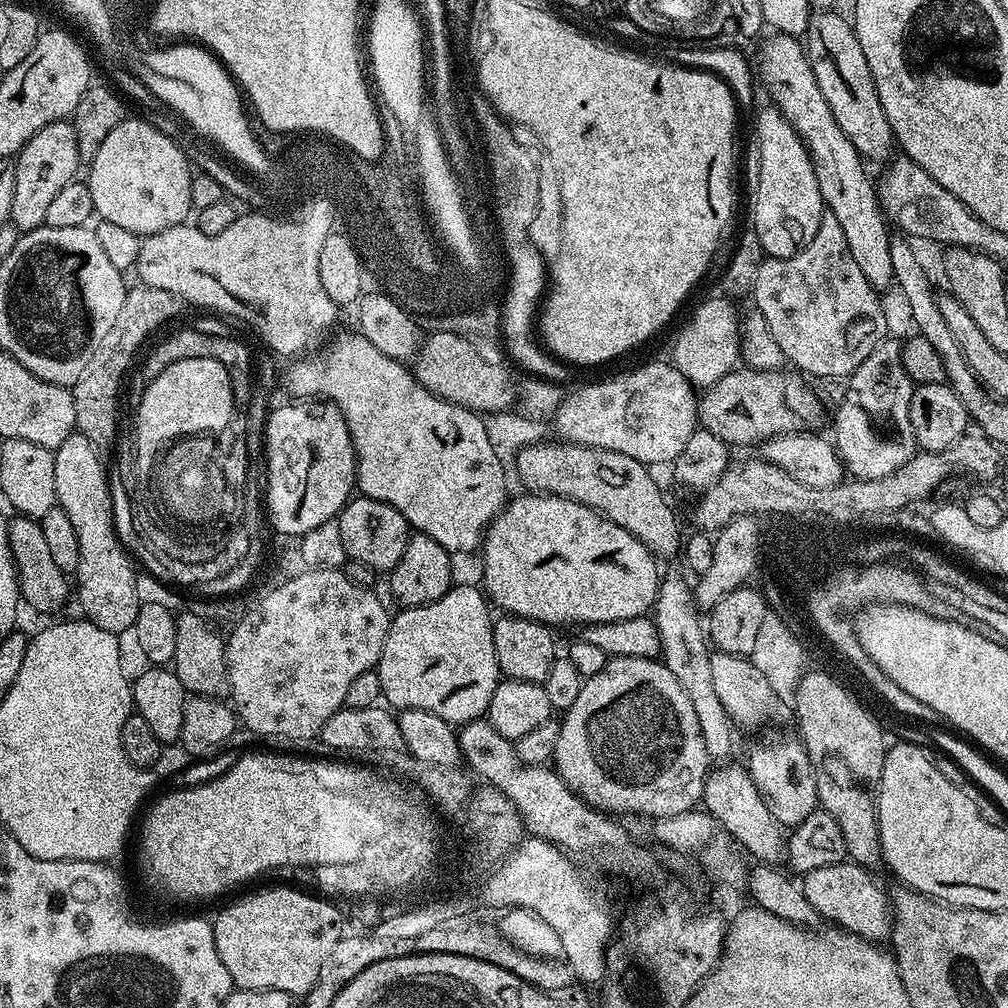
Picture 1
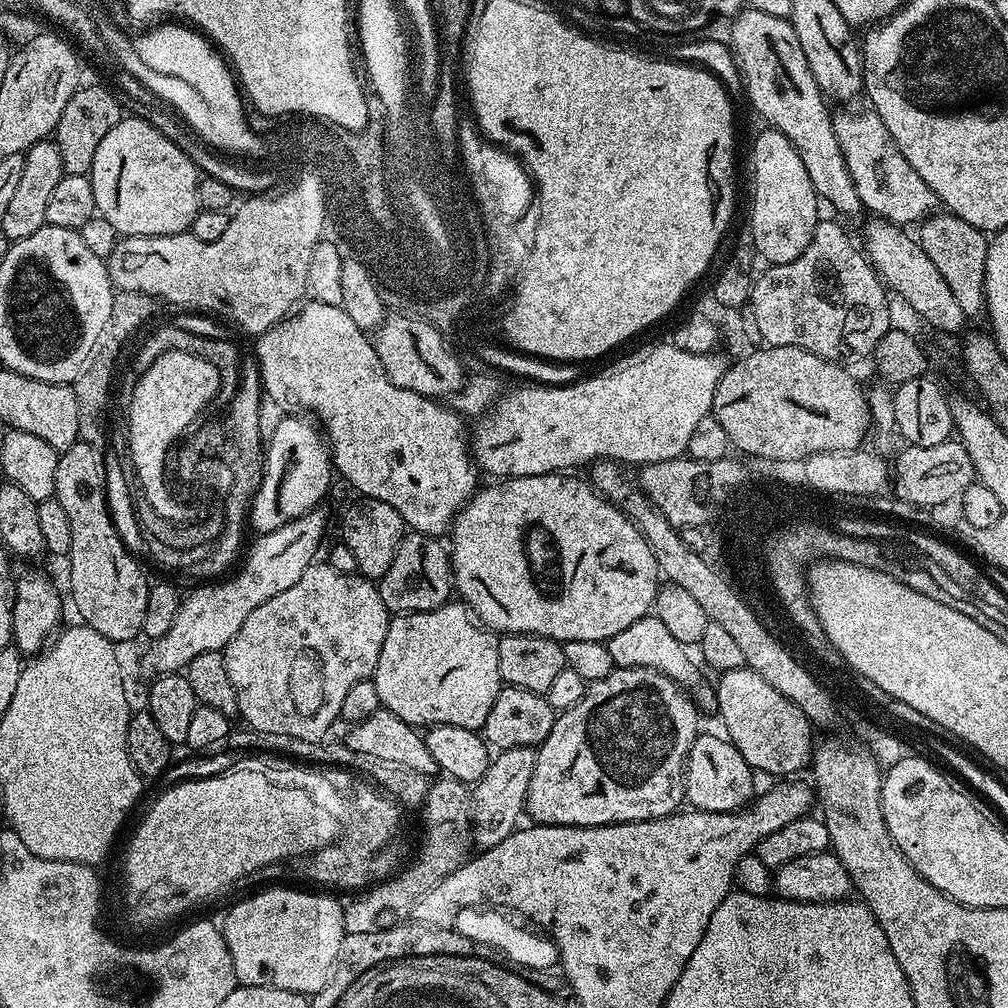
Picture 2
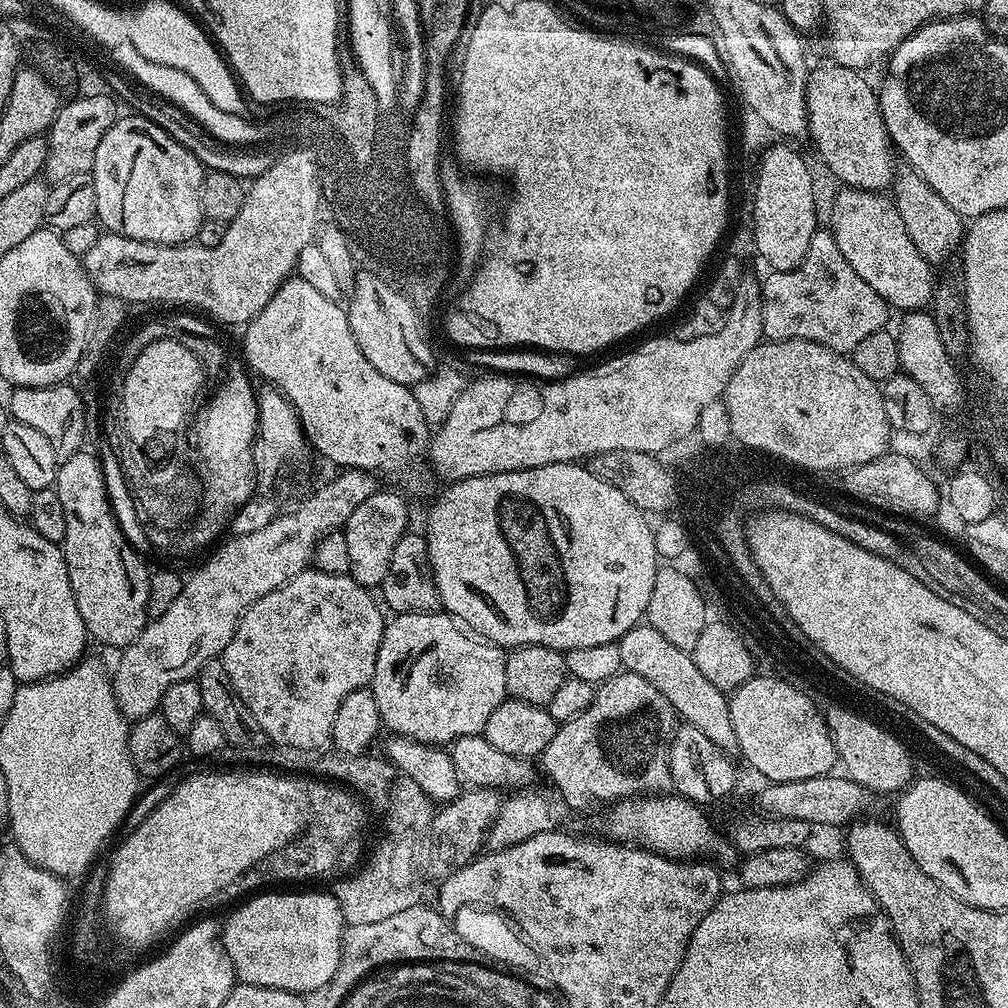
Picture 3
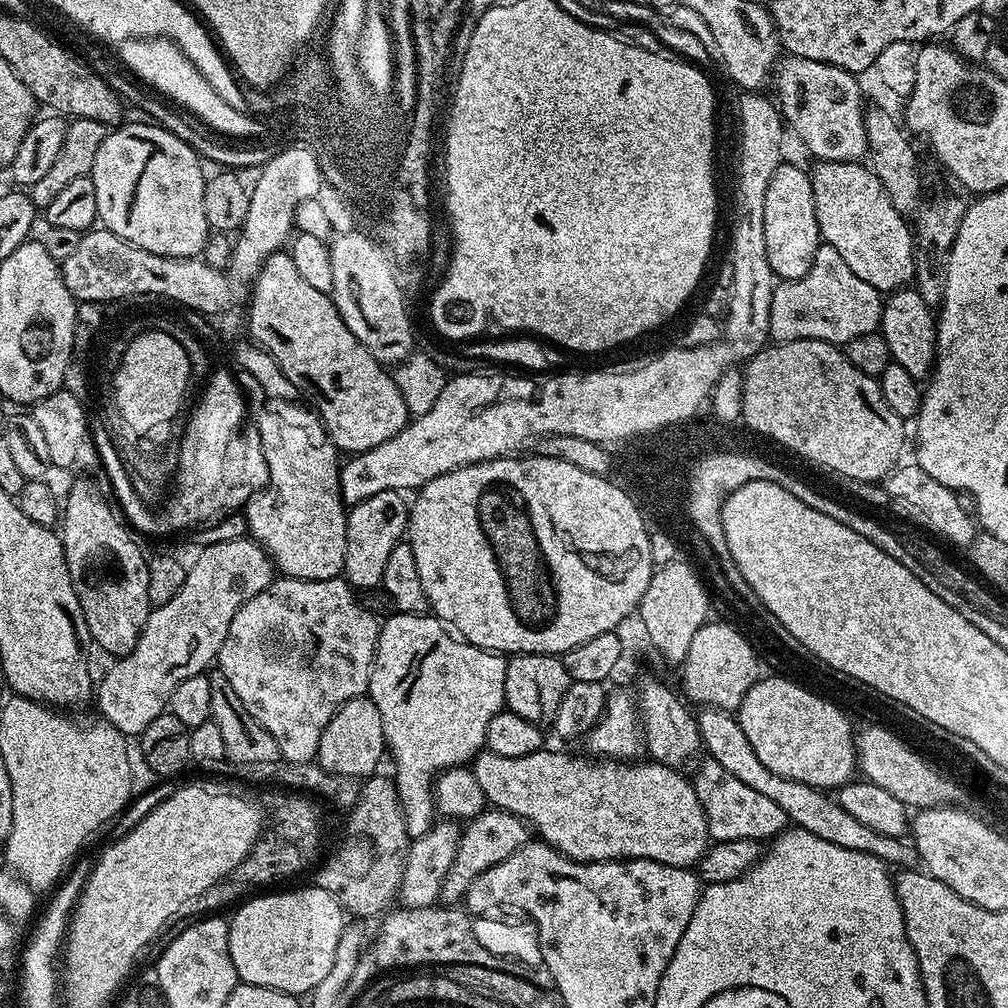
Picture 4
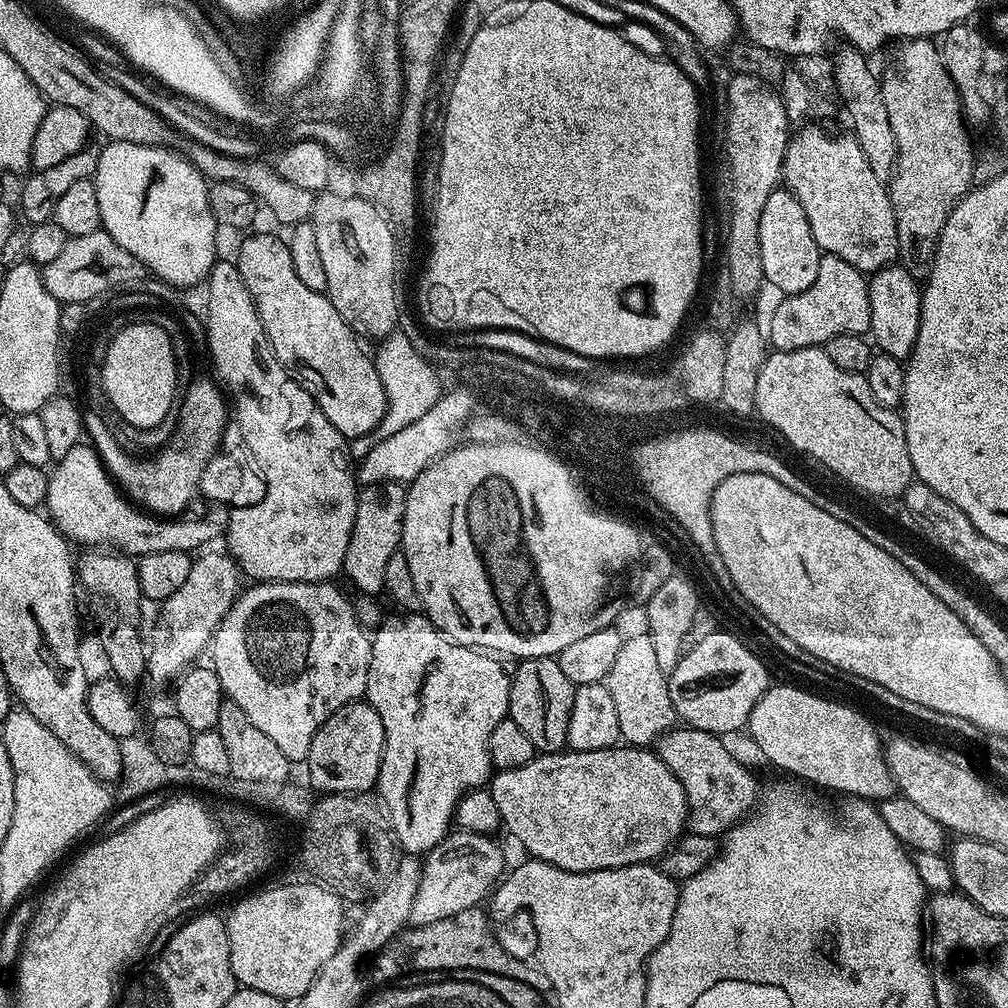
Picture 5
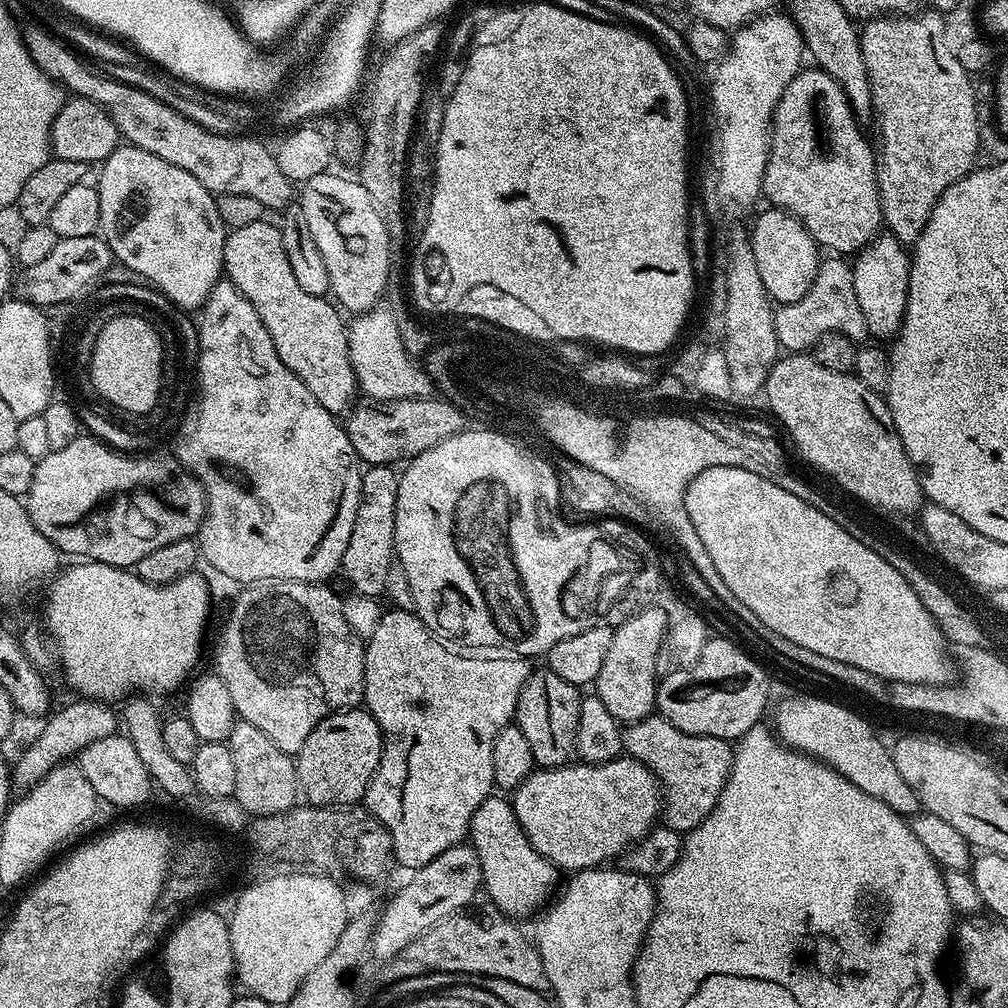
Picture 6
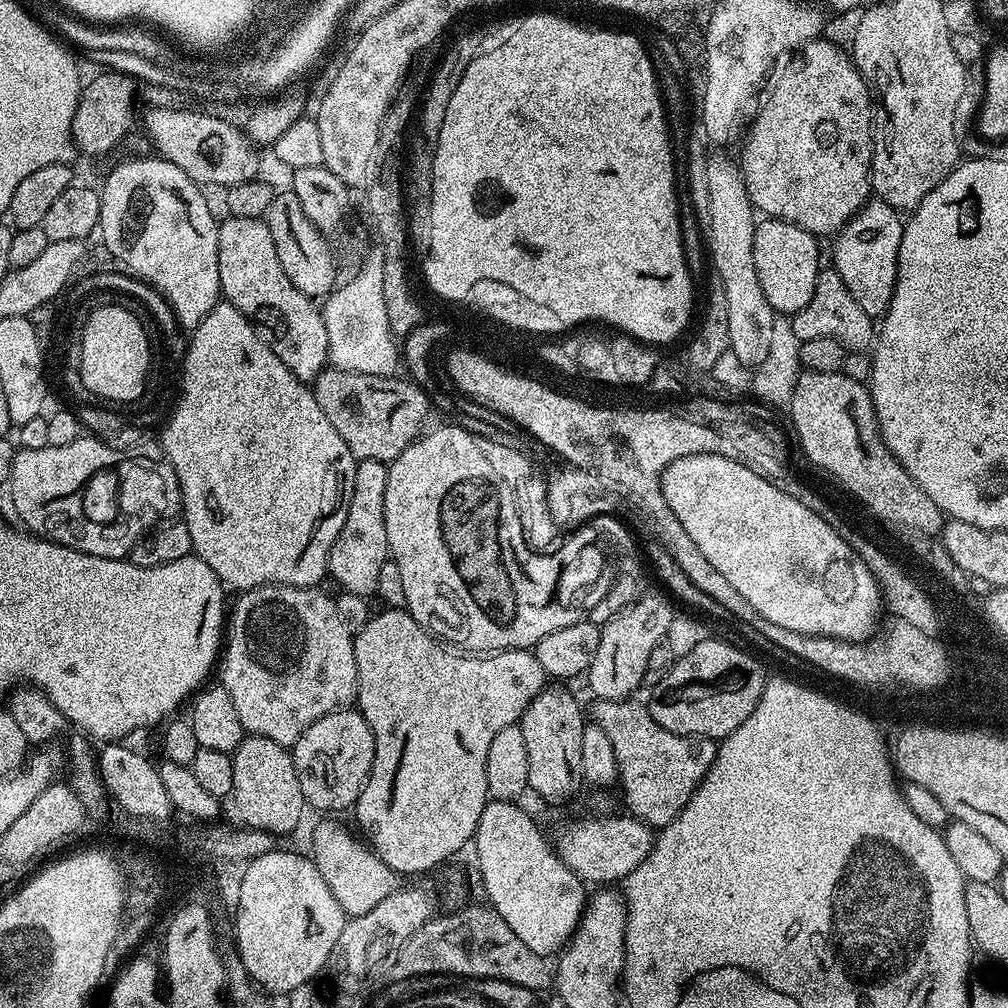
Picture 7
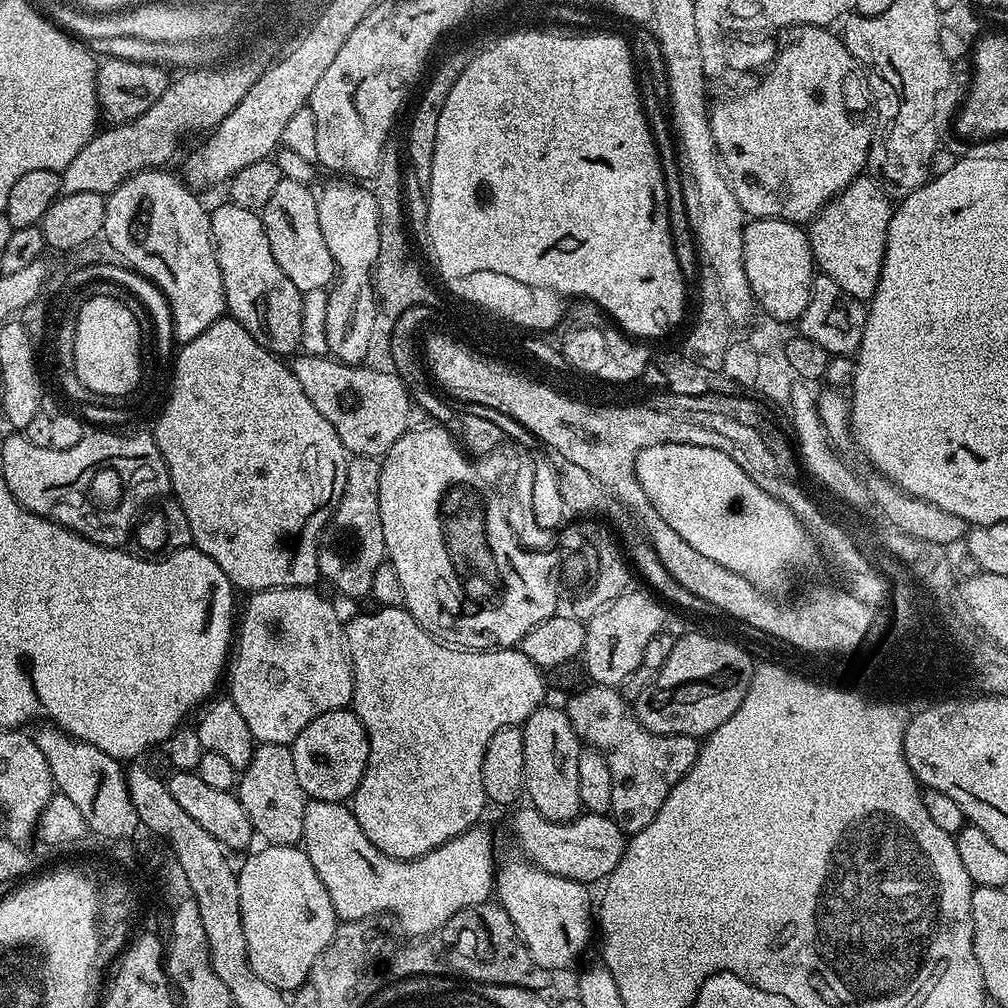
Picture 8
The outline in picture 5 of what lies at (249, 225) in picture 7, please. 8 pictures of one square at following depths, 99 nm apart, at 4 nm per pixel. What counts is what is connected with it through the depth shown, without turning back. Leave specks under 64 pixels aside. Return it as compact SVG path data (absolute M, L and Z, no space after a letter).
M268 232L248 236L241 242L240 253L234 256L234 263L242 274L242 282L246 282L246 290L250 290L250 298L254 298L258 318L266 330L274 354L283 362L285 368L303 381L316 399L322 414L326 414L326 418L330 418L332 425L346 438L375 433L388 413L386 390L382 390L375 359L369 353L368 356L364 353L364 348L360 345L363 343L342 318L342 314L334 310L327 295L310 290L310 286L305 286L298 279L298 273L294 270L294 258L290 258L287 239L279 240Z

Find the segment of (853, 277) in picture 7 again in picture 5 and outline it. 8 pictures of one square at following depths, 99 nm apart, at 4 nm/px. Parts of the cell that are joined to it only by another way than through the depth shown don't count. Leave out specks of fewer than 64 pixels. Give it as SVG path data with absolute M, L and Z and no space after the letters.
M893 262L886 268L871 273L868 280L870 296L870 340L879 351L890 354L902 362L914 350L920 325L921 285L899 263Z

